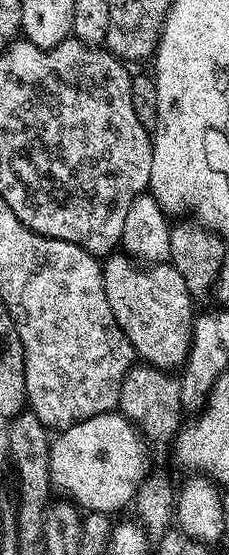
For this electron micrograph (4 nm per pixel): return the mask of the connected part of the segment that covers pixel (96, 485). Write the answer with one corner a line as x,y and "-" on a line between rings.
119,412
90,416
85,422
77,422
53,437
50,445
53,487
88,512
115,515
115,510
135,499
137,488
150,473
145,439
132,421

